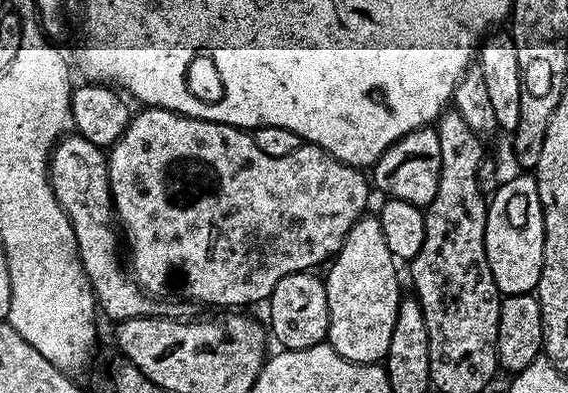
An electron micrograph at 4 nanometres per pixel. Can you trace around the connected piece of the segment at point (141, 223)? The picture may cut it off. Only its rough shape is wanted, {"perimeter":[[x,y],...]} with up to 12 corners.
{"perimeter":[[133,113],[106,157],[130,273],[263,303],[344,247],[365,171]]}

